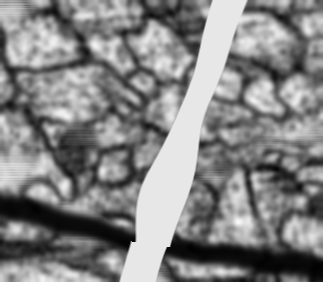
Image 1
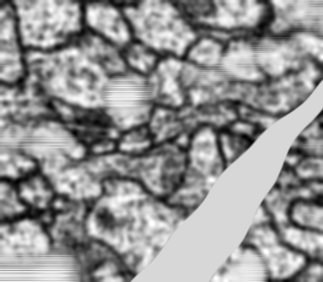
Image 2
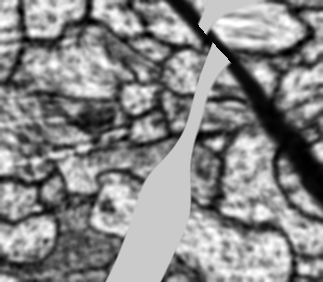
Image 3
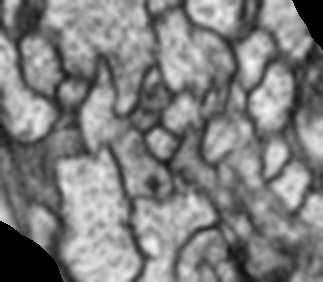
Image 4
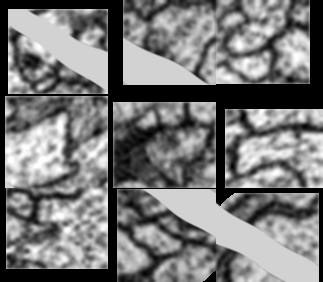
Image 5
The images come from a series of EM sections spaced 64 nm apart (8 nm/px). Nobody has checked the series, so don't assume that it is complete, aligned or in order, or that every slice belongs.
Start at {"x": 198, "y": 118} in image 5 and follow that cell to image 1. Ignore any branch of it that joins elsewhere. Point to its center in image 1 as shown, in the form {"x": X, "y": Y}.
{"x": 233, "y": 230}

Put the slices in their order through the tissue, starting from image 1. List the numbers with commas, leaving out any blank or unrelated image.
1, 2, 3, 4, 5

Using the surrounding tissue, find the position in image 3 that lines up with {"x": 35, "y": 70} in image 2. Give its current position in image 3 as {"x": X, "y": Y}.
{"x": 33, "y": 68}

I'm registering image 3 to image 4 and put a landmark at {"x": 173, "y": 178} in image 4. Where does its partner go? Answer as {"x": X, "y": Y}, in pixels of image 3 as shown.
{"x": 201, "y": 142}

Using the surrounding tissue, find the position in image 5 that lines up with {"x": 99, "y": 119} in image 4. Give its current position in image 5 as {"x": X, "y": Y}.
{"x": 96, "y": 156}

